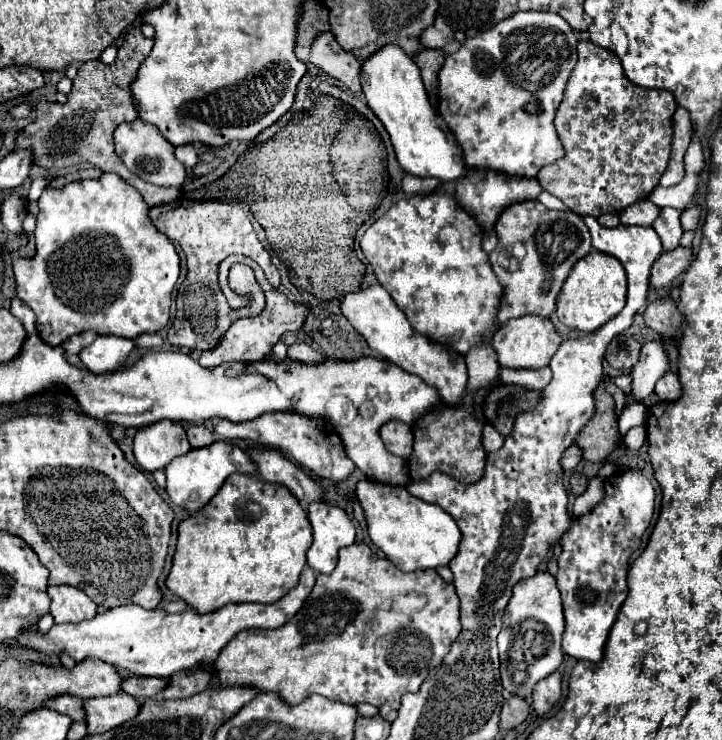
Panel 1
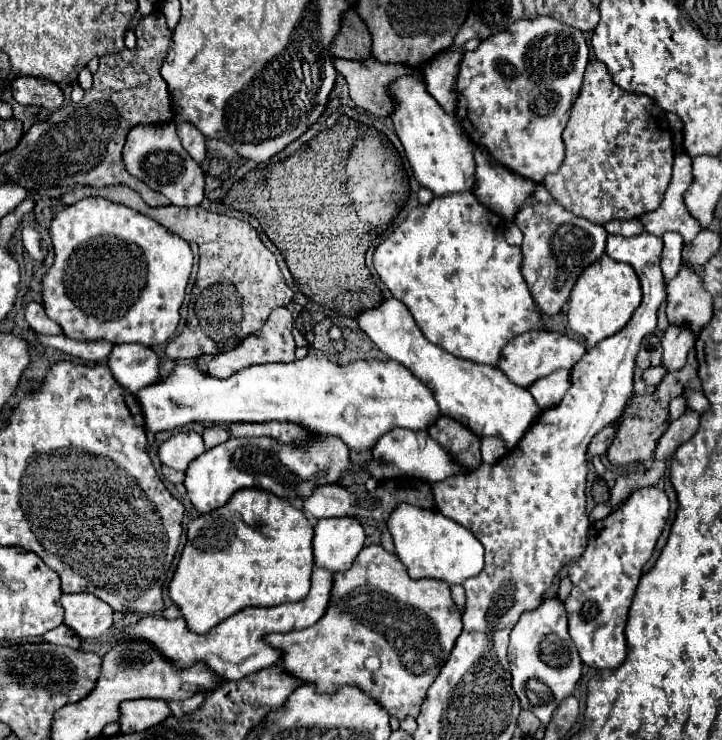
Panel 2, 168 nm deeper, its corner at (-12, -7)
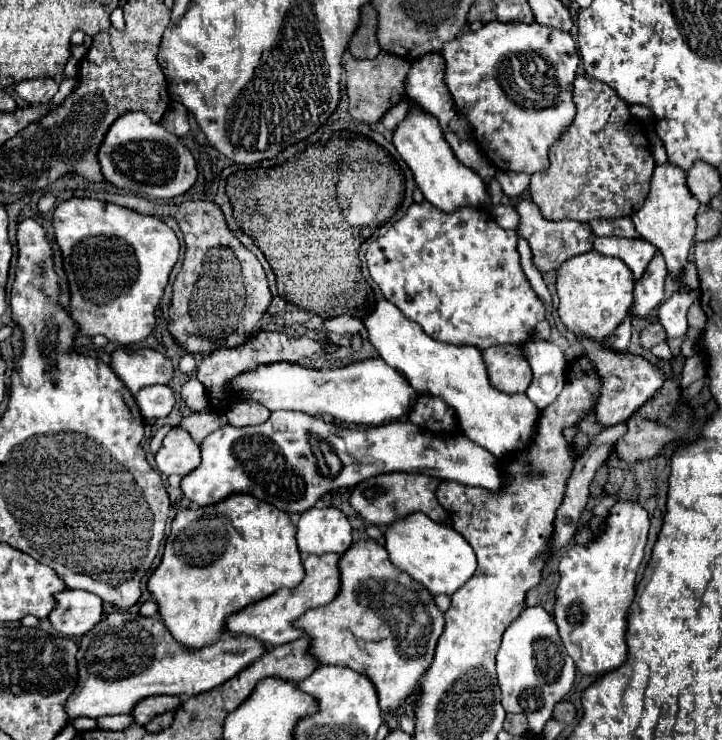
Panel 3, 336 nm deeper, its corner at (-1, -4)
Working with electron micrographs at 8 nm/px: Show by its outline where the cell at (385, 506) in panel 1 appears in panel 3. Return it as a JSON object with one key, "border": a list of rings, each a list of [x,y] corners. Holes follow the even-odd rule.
{"border":[[[409,514],[409,518],[401,518],[401,522],[391,522],[385,532],[385,548],[393,566],[423,584],[433,596],[451,596],[473,576],[477,568],[475,552],[469,542],[455,528],[441,526],[441,522],[433,522],[425,514]]]}

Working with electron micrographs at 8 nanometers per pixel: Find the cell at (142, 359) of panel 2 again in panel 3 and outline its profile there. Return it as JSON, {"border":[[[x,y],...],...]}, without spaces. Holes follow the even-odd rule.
{"border":[[[117,348],[111,354],[111,368],[131,394],[137,394],[143,386],[167,384],[173,378],[171,360],[151,348]]]}

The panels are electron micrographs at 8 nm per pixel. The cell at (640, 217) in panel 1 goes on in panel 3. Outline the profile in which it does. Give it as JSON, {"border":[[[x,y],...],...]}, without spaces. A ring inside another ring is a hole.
{"border":[[[665,162],[665,164],[659,164],[653,172],[651,192],[649,192],[645,204],[641,206],[641,210],[637,210],[631,216],[639,236],[645,238],[647,242],[651,242],[653,246],[657,246],[663,252],[665,262],[667,262],[667,270],[669,270],[669,276],[673,278],[673,282],[679,284],[679,290],[689,290],[689,294],[699,294],[699,290],[693,290],[691,286],[685,286],[685,282],[681,280],[681,272],[687,266],[689,248],[693,246],[695,214],[697,214],[699,206],[701,204],[691,196],[691,192],[685,186],[685,172],[679,166],[673,166],[671,162]]]}

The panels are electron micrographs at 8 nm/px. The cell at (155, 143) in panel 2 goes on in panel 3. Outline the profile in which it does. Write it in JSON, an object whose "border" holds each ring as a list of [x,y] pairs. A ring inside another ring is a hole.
{"border":[[[127,112],[121,118],[117,118],[117,122],[113,122],[113,126],[109,128],[97,156],[99,156],[101,172],[107,178],[107,182],[111,182],[113,186],[123,188],[127,192],[135,192],[143,198],[169,200],[169,198],[185,194],[197,180],[197,166],[195,166],[191,152],[183,146],[183,142],[175,134],[167,132],[161,124],[151,122],[149,116],[143,112]]]}

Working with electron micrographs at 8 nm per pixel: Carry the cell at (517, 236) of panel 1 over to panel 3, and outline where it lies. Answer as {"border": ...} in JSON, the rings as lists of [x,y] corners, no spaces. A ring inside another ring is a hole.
{"border":[[[521,200],[515,206],[517,214],[519,214],[519,226],[517,226],[517,236],[525,238],[529,242],[531,254],[533,254],[533,264],[541,274],[559,270],[559,266],[563,262],[567,262],[573,256],[585,254],[593,248],[593,232],[591,226],[585,222],[577,222],[577,220],[547,220],[543,218],[543,214],[539,212],[539,206],[531,200]]]}

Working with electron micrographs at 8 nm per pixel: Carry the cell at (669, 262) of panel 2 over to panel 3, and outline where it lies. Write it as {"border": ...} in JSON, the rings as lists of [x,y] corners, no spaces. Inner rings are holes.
{"border":[[[657,252],[653,256],[653,260],[649,262],[643,278],[635,284],[635,300],[633,300],[633,314],[643,318],[643,316],[649,316],[657,306],[659,302],[663,300],[663,282],[665,282],[665,276],[667,276],[667,268],[665,268],[665,260],[663,260],[663,254]]]}

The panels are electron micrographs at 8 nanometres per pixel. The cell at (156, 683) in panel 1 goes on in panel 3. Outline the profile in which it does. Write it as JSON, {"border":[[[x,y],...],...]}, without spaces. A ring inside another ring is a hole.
{"border":[[[113,612],[81,638],[77,652],[79,682],[65,706],[67,724],[83,716],[129,714],[131,708],[147,696],[169,694],[191,698],[233,678],[263,652],[265,648],[261,648],[261,642],[255,638],[231,636],[203,648],[187,648],[175,642],[159,616],[145,618],[133,612]]]}

